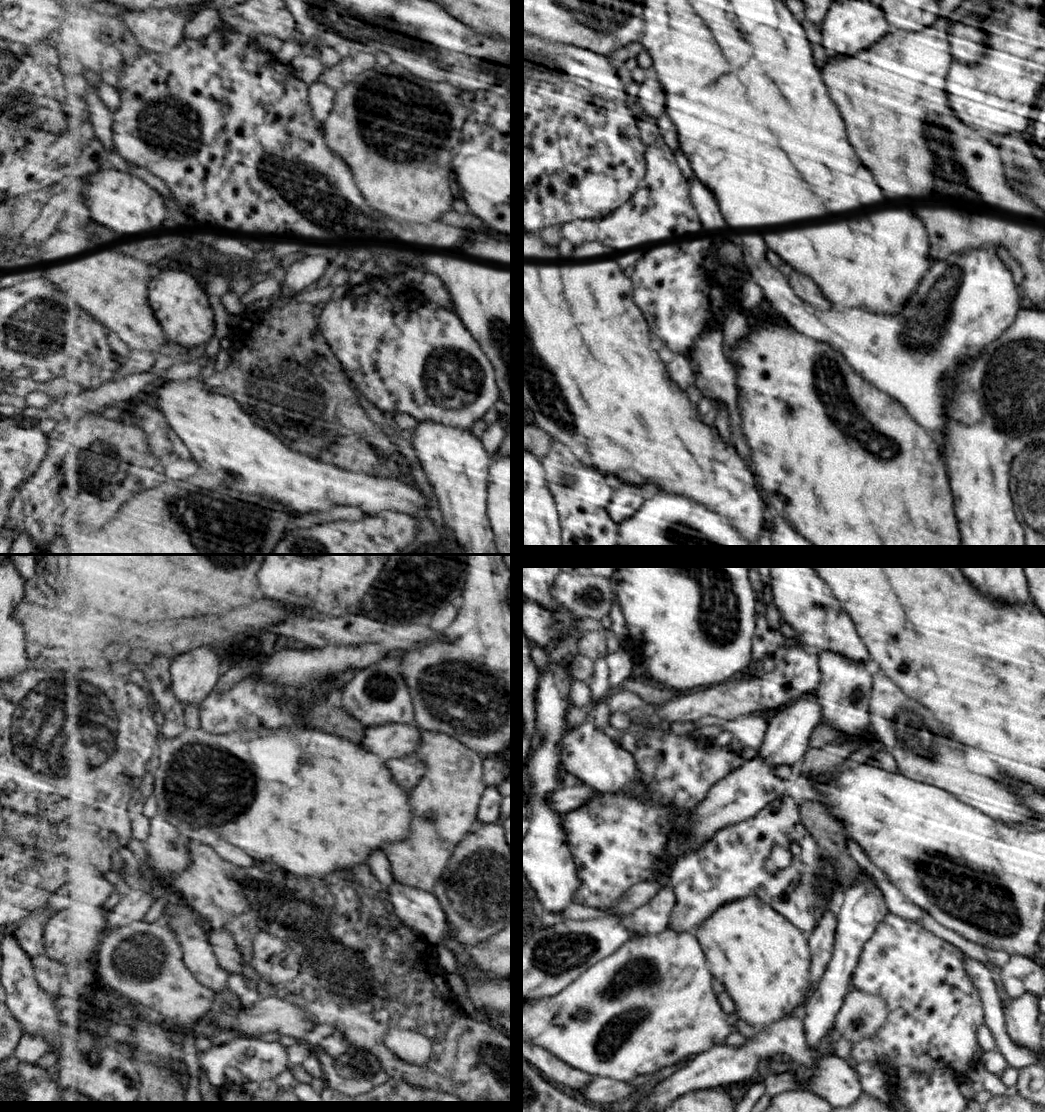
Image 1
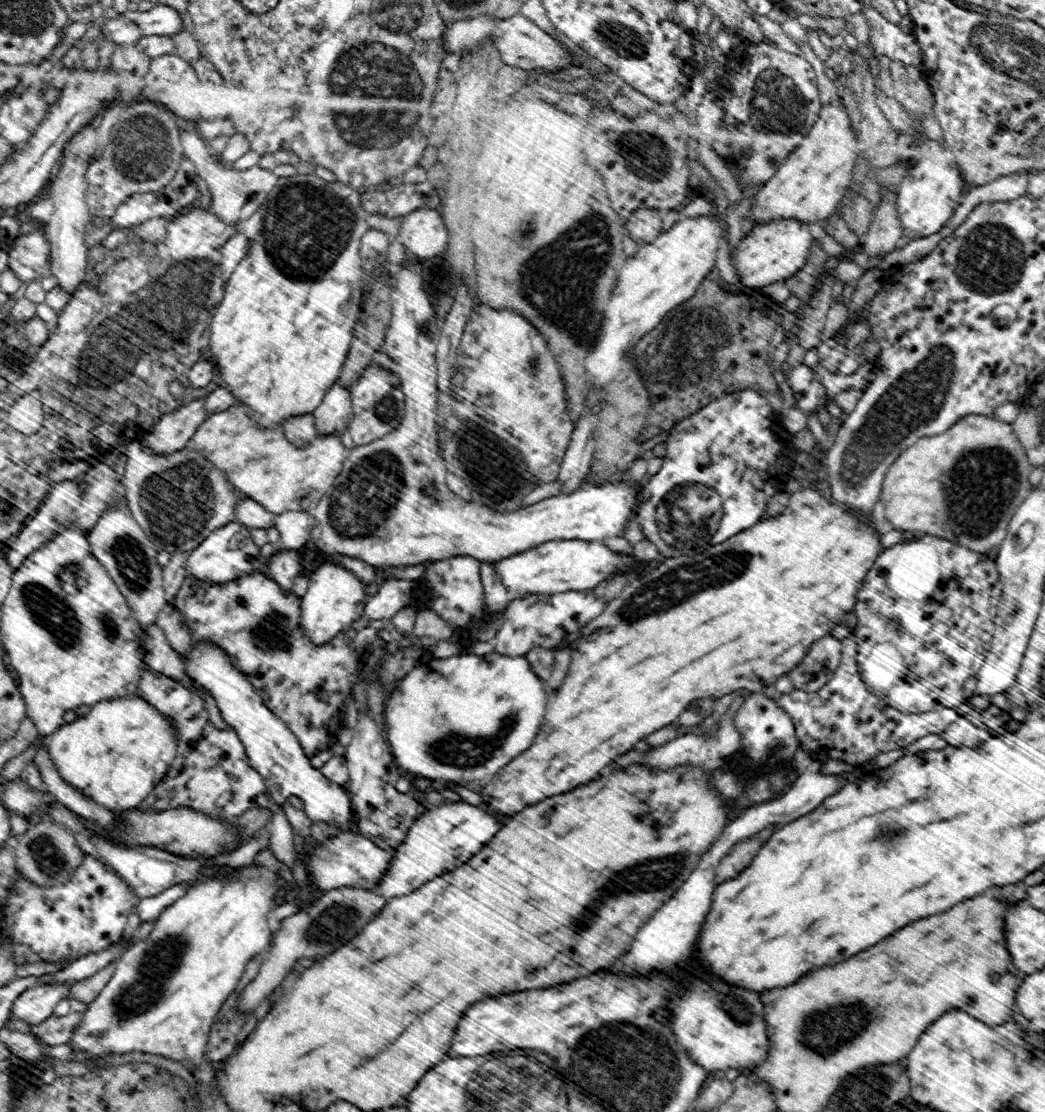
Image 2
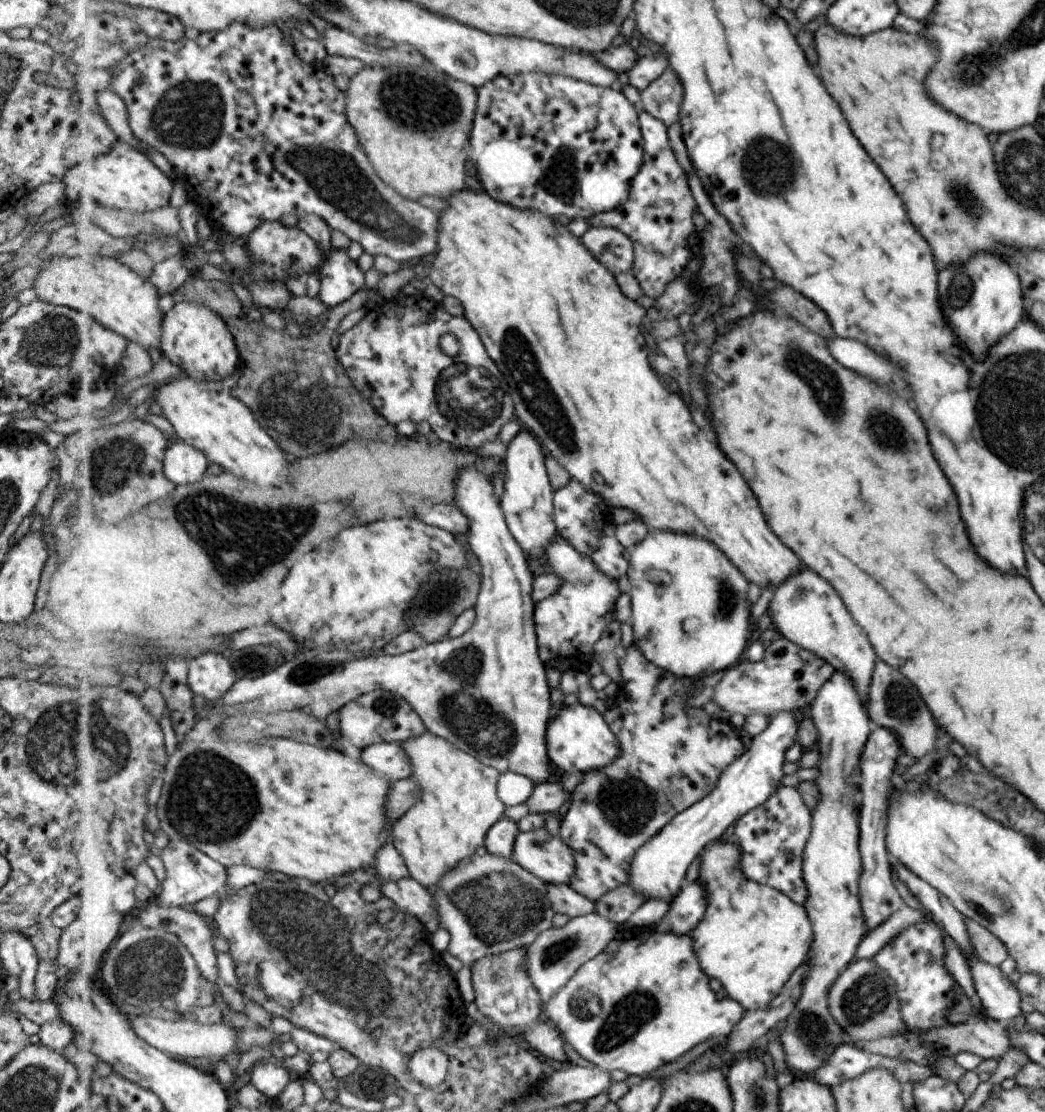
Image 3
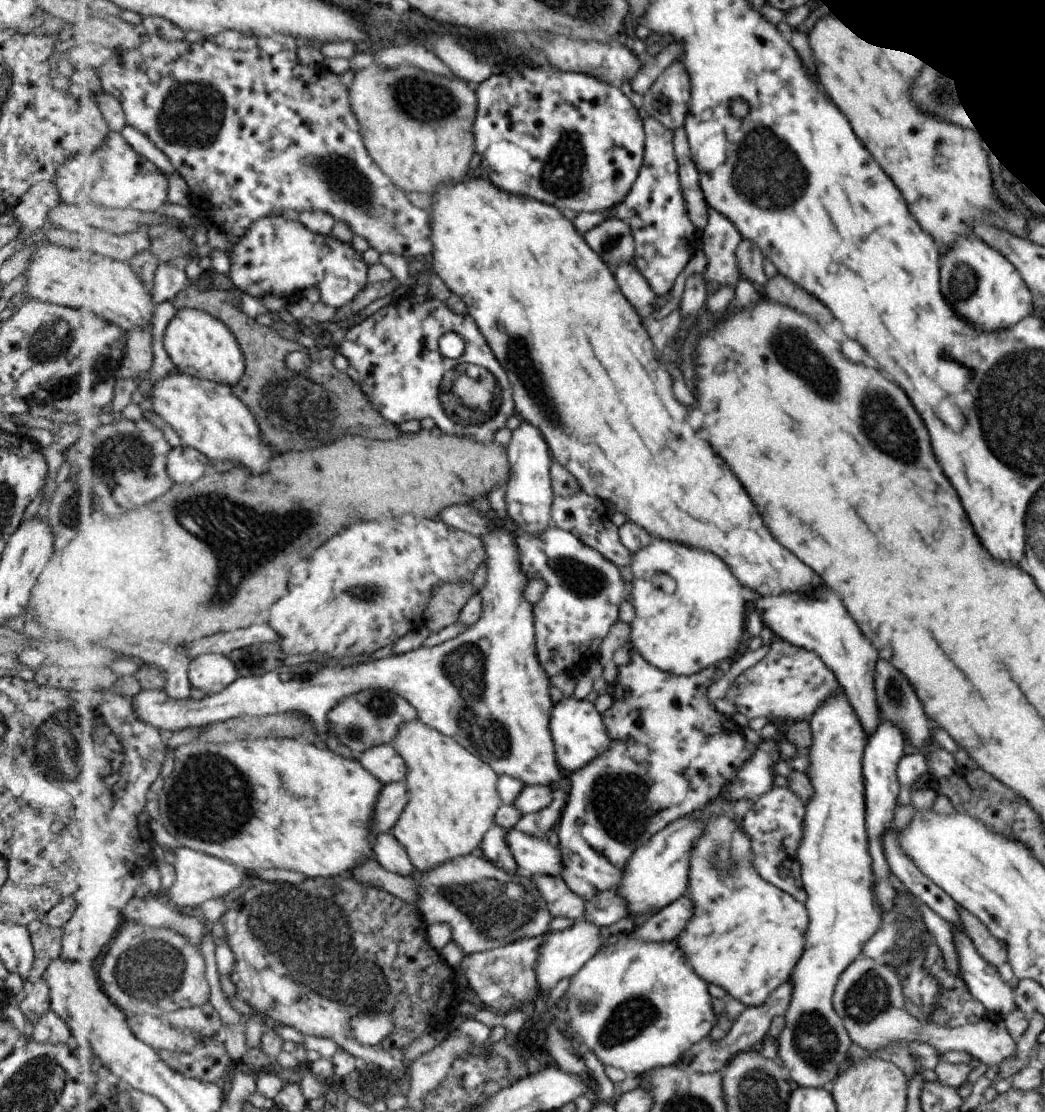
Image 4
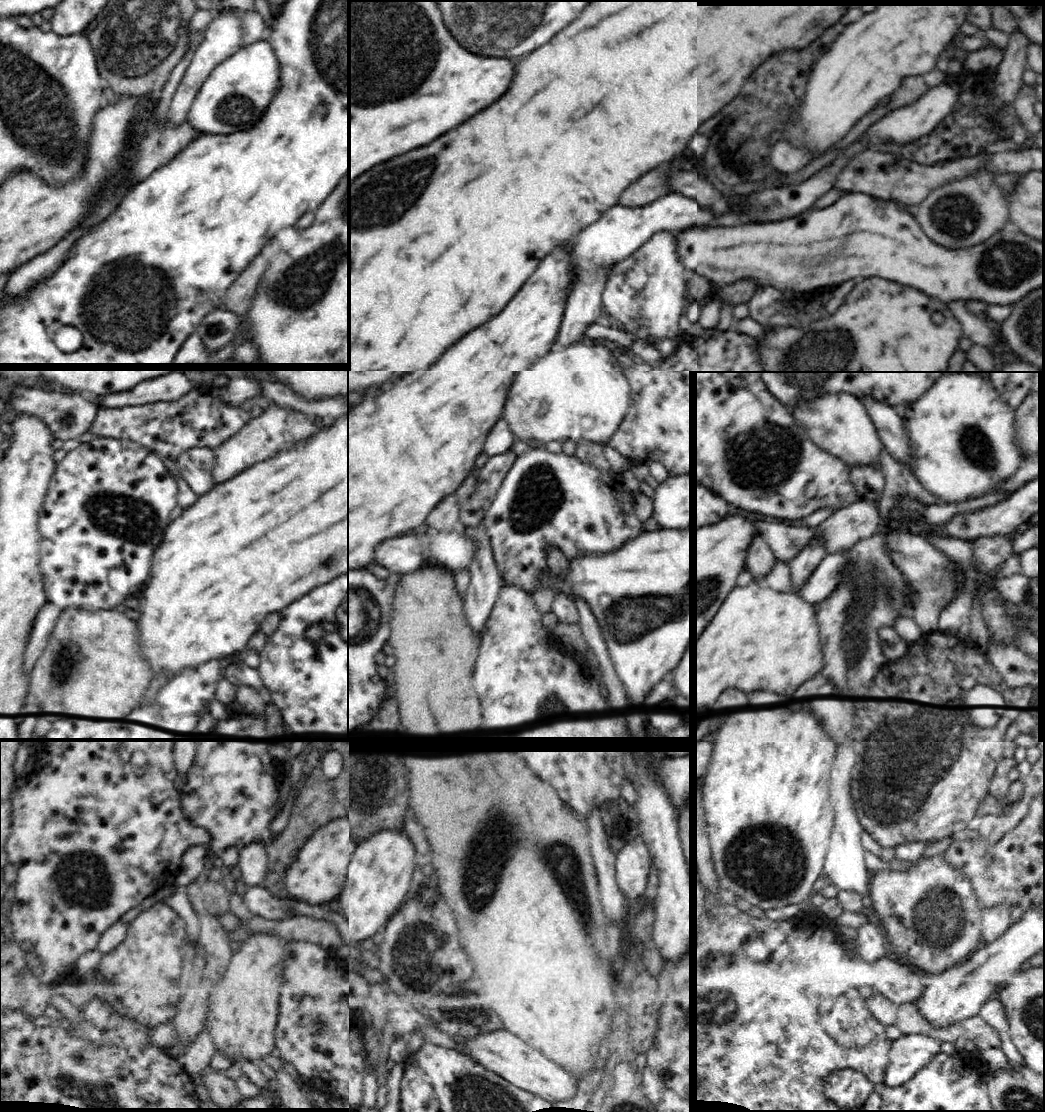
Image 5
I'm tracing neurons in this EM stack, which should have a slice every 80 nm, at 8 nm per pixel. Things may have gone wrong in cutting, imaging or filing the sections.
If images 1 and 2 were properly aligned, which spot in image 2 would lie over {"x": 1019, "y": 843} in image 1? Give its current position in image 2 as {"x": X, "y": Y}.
{"x": 201, "y": 1027}

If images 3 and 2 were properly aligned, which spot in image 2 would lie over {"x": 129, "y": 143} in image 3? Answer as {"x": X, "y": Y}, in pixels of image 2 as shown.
{"x": 969, "y": 201}

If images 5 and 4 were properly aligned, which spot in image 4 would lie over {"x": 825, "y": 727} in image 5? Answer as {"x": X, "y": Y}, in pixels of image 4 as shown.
{"x": 339, "y": 864}

